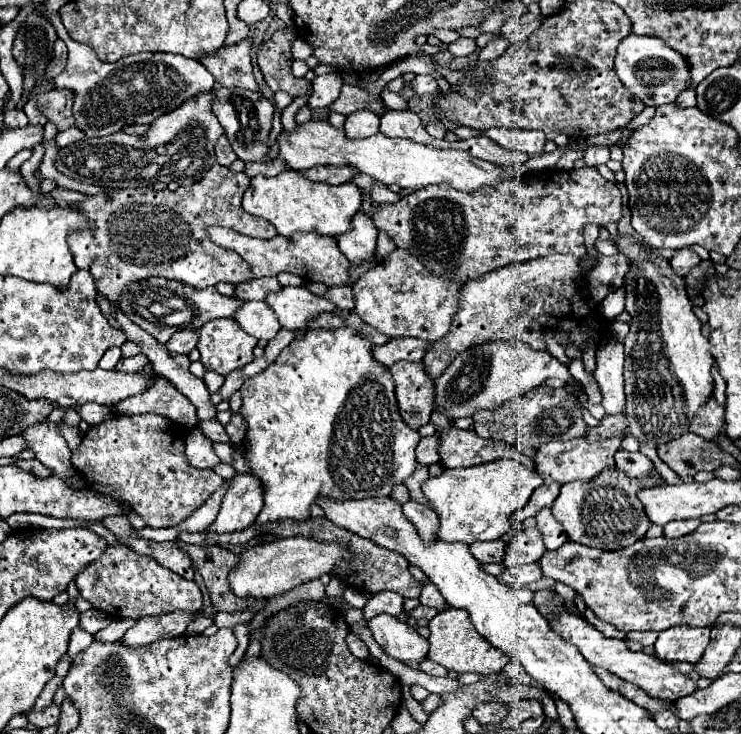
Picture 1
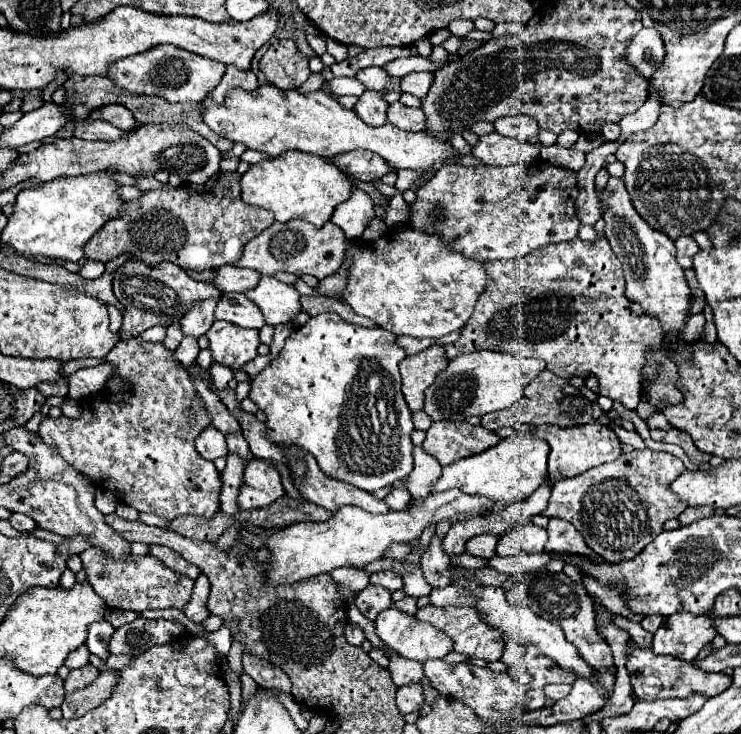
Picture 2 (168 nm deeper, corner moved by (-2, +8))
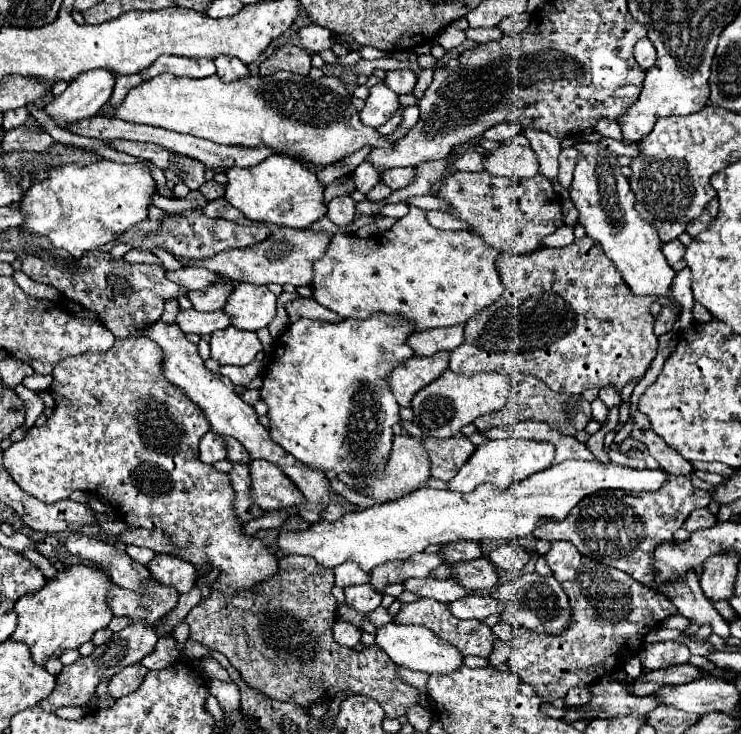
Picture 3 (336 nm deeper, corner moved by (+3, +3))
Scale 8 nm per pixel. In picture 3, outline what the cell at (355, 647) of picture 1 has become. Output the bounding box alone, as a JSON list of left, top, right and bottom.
[332,620,362,648]

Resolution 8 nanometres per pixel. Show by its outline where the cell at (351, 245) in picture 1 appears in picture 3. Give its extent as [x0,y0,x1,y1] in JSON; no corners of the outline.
[326,196,358,228]

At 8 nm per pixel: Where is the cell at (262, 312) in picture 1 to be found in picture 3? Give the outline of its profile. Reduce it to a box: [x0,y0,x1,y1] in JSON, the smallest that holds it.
[176,310,230,334]

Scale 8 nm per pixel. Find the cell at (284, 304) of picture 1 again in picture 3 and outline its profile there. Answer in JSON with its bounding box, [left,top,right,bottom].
[224,284,276,330]

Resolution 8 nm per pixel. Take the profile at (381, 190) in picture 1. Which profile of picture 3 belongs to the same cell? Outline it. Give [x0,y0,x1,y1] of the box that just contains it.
[312,206,504,332]

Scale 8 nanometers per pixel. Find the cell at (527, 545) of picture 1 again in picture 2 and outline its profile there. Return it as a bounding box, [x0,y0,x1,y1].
[497,525,547,557]

